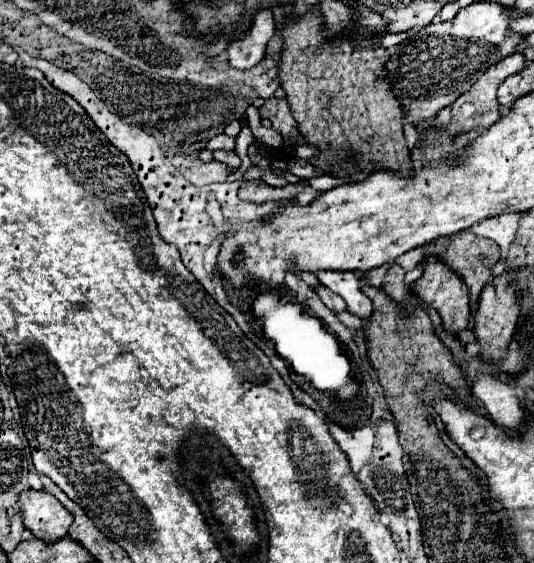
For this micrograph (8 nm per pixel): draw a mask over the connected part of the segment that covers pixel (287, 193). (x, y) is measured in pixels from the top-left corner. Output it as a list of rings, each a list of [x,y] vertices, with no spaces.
[[[247,181],[241,187],[239,197],[243,201],[255,201],[255,203],[263,203],[263,201],[285,201],[285,199],[293,199],[295,193],[299,193],[305,185],[307,183],[301,181],[301,183],[295,183],[295,185],[287,185],[287,187],[275,189],[275,187],[265,185],[263,181]]]

